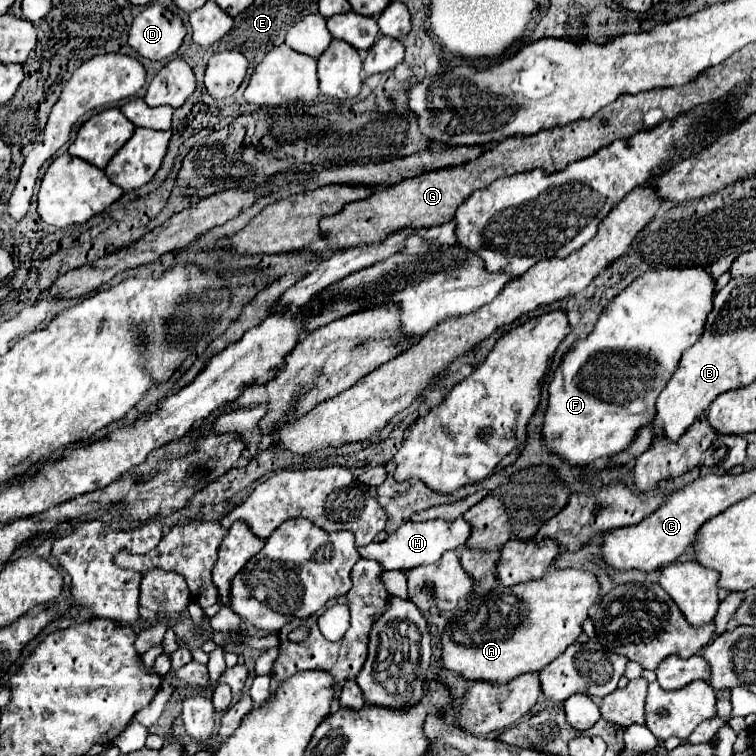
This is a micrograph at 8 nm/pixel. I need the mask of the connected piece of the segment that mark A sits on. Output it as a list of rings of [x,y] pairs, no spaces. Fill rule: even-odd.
[[[566,568],[548,570],[540,580],[532,580],[516,586],[494,586],[486,594],[474,594],[468,598],[448,620],[442,634],[442,660],[444,668],[462,674],[468,680],[486,682],[510,682],[526,672],[540,672],[552,660],[556,660],[576,638],[582,634],[582,624],[588,618],[588,610],[600,598],[598,578],[590,570]]]

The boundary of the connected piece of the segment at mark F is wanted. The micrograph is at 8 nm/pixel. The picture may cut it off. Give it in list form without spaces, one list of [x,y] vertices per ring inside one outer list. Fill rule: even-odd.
[[[674,268],[646,272],[626,286],[602,312],[594,330],[586,340],[576,340],[556,370],[548,392],[548,408],[544,414],[542,440],[544,446],[560,460],[574,468],[590,466],[598,458],[606,458],[624,450],[642,426],[656,416],[656,398],[664,390],[668,378],[676,370],[680,354],[696,344],[704,318],[712,308],[714,280],[702,268]]]

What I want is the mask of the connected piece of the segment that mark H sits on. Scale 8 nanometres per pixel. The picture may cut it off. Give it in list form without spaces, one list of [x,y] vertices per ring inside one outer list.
[[[458,518],[456,522],[440,522],[440,520],[406,522],[384,542],[372,542],[364,548],[358,548],[358,552],[362,558],[376,560],[384,570],[408,570],[420,564],[436,562],[446,550],[456,550],[460,544],[466,542],[468,534],[470,534],[470,526],[464,518]]]

